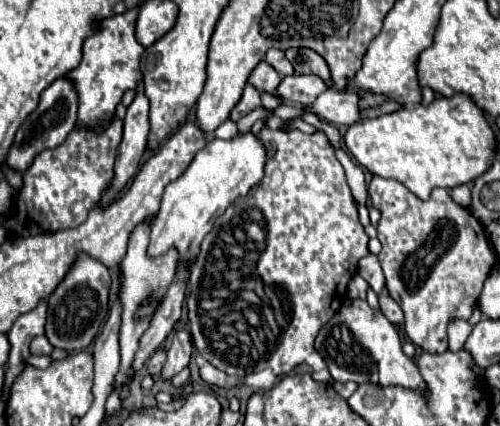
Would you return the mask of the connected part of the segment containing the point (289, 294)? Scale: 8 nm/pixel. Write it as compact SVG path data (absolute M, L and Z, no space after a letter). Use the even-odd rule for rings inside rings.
M267 125L257 135L263 147L267 147L265 177L247 197L237 201L235 207L239 213L245 211L247 205L255 205L255 209L261 211L267 223L267 253L245 253L243 247L229 245L225 227L215 227L203 239L201 255L191 267L185 299L189 331L199 355L231 377L243 377L263 369L273 369L273 373L281 377L301 365L315 351L315 335L337 311L337 291L347 291L347 283L357 273L359 259L369 255L369 237L359 223L355 199L329 137L321 129L309 135L279 129L273 131ZM245 307L253 309L261 317L261 325L259 335L253 329L247 333L249 337L243 337L245 341L241 341L241 333L235 329L235 313Z

